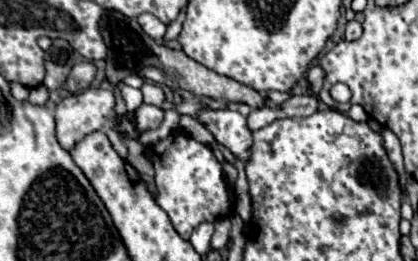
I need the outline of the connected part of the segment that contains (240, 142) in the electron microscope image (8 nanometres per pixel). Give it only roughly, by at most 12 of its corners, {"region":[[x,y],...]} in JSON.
{"region":[[199,110],[197,120],[247,160],[253,136],[233,110]]}

